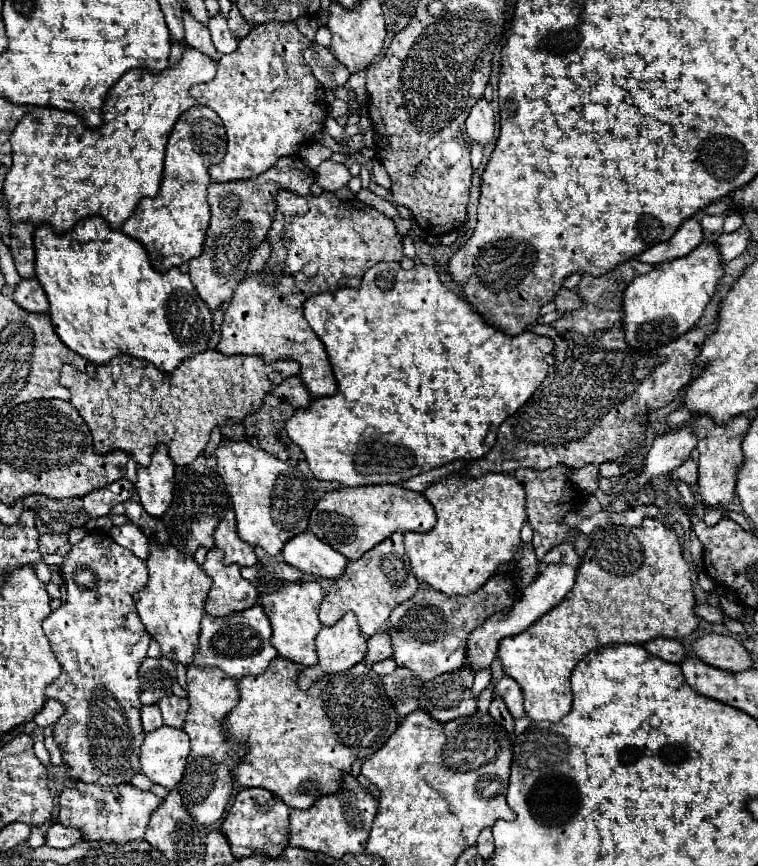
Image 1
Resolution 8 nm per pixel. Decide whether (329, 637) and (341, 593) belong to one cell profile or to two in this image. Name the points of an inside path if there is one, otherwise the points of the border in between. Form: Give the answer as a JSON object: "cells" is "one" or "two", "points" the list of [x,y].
{"cells":"two","points":[[323,627],[334,626],[340,618],[344,617],[344,614],[353,612],[357,616],[362,634],[368,637]]}

